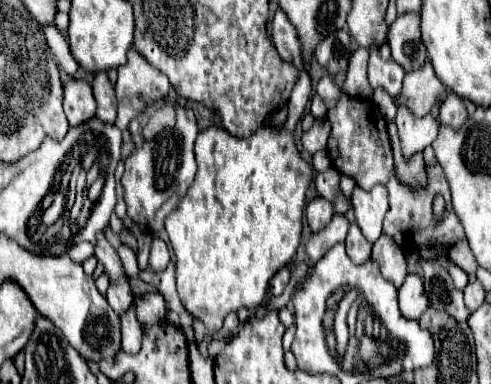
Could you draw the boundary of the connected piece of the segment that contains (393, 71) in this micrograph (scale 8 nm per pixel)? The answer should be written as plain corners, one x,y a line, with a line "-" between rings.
382,43
382,47
370,47
370,63
368,63
368,81
370,85
384,87
392,97
402,91
402,79
406,71
394,63
390,55
388,43

